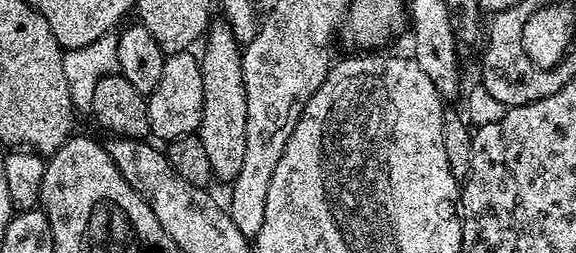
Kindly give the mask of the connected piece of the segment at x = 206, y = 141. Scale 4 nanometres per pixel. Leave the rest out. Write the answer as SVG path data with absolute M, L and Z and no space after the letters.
M214 20L210 24L204 38L203 46L205 50L200 50L199 60L201 63L201 74L203 75L203 115L201 116L201 127L199 130L199 136L203 147L207 150L207 159L211 159L211 171L214 178L219 182L225 181L225 183L231 183L239 175L239 171L243 171L243 151L245 150L245 144L247 143L247 91L243 87L243 67L241 66L241 50L243 48L242 42L238 41L237 36L233 34L233 28L229 26L224 20Z

